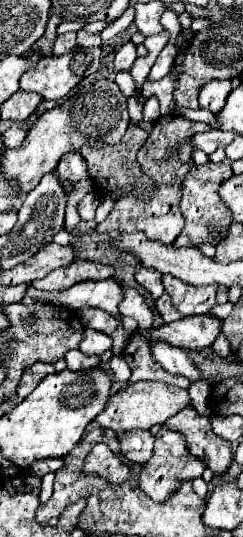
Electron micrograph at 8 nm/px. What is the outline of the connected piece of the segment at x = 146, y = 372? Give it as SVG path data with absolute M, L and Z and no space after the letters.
M135 335L129 345L123 351L123 359L127 361L129 369L131 369L131 379L129 383L137 383L141 379L151 379L151 381L165 381L171 385L177 385L181 389L187 389L191 383L189 379L179 379L175 375L169 375L153 357L149 351L149 345L145 343L145 339L141 339L139 335Z

